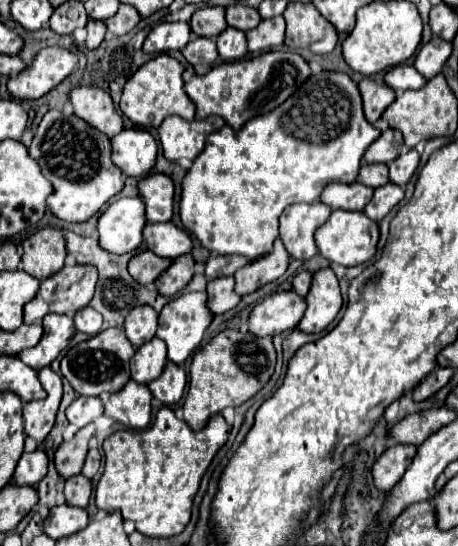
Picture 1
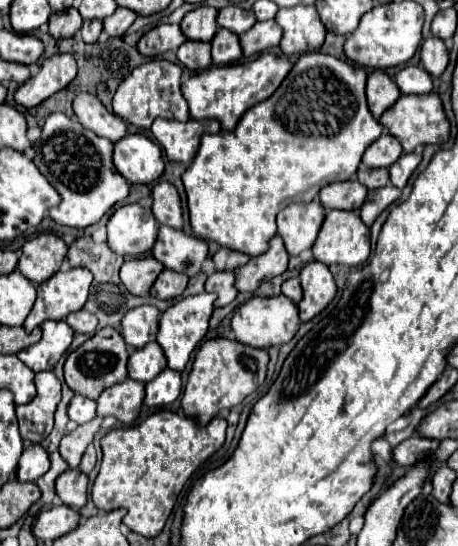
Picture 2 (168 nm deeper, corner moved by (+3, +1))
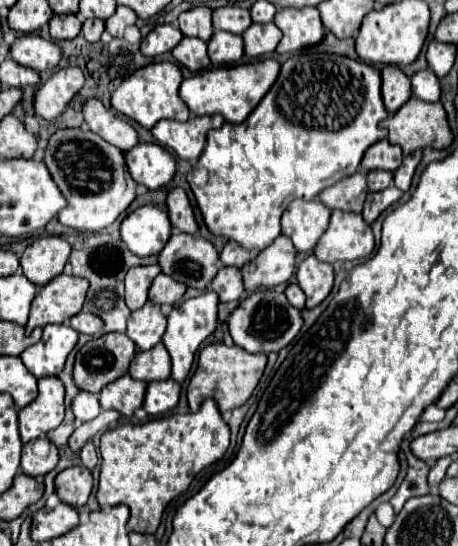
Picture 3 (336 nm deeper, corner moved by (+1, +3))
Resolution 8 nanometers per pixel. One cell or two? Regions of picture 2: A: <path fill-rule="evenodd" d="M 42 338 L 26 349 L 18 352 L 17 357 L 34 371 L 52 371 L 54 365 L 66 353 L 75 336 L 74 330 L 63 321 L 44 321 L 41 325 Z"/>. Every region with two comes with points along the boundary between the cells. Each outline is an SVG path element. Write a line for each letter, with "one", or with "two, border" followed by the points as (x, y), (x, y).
A: one

